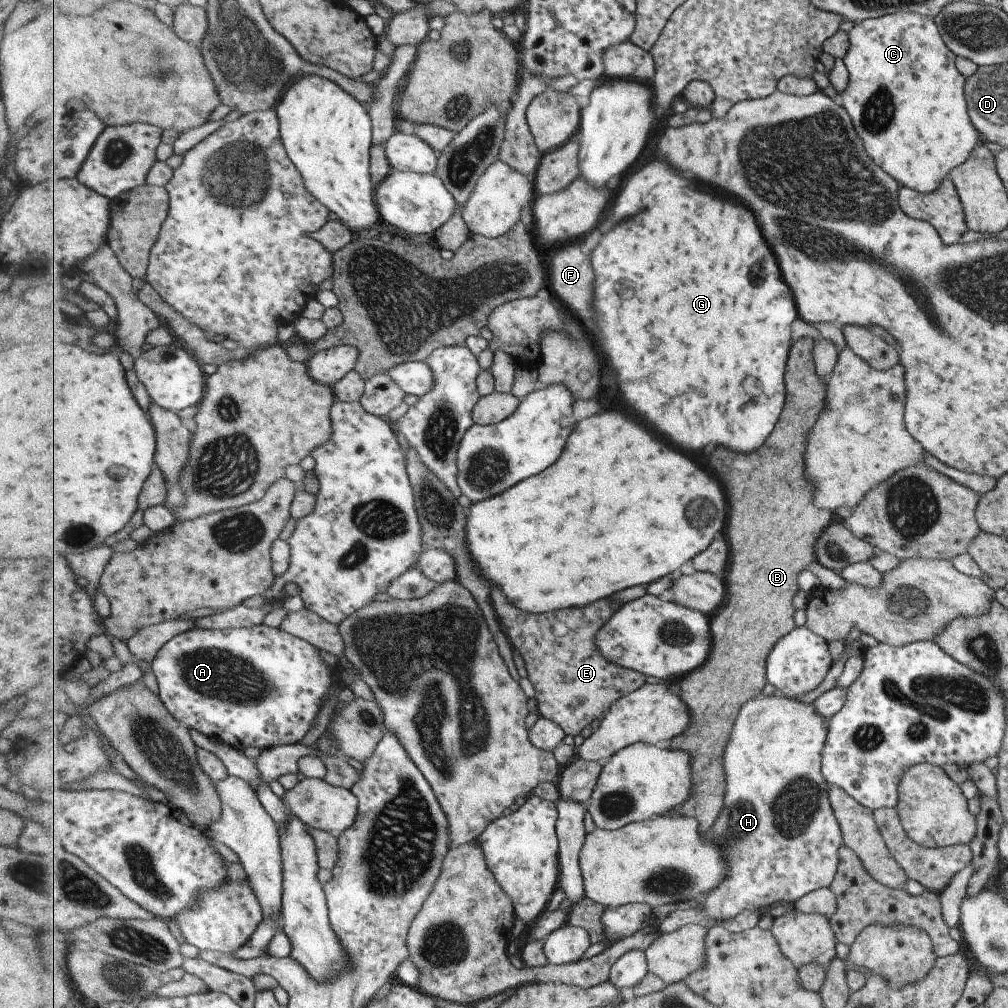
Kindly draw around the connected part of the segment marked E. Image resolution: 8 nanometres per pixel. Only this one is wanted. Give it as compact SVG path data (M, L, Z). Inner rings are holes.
M499 586L492 587L491 594L497 618L499 618L512 647L522 656L526 665L528 680L537 690L536 700L539 717L553 720L565 730L567 735L577 736L587 726L591 726L595 720L601 722L603 716L609 714L609 710L611 710L611 706L615 705L615 702L636 692L646 684L647 676L645 674L609 662L597 648L597 632L613 618L613 614L616 614L622 608L623 605L619 602L613 602L612 604L611 600L604 599L603 601L593 602L593 604L587 604L585 607L572 607L549 613L531 614L513 606Z

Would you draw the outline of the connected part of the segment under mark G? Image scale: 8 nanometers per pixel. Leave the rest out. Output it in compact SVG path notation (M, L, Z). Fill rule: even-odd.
M655 158L655 160L647 162L643 168L637 168L631 174L631 178L625 182L623 190L619 192L615 208L613 208L615 218L625 220L625 218L639 214L641 210L647 214L645 226L655 236L655 248L653 248L655 264L649 268L625 268L621 272L597 272L595 308L599 310L601 338L603 338L605 354L609 356L615 370L619 372L621 388L623 388L623 394L627 396L629 404L637 410L637 414L641 414L647 422L651 422L661 434L671 438L671 442L675 442L677 446L691 450L691 452L701 452L709 444L719 444L719 446L729 446L737 452L753 454L755 450L759 450L766 444L786 409L787 364L790 362L793 322L799 317L798 306L793 290L783 278L773 250L769 248L767 240L763 238L763 232L757 224L755 214L749 208L745 208L741 202L727 202L727 200L723 200L719 196L711 196L711 194L707 194L705 204L697 204L697 202L693 202L693 196L687 194L689 190L697 190L697 186L691 180L683 178L675 168L671 168L671 164L667 160Z

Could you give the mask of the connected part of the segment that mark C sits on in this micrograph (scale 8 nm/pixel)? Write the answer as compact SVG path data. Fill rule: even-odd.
M895 12L855 23L847 32L849 48L843 56L847 85L839 94L841 106L876 166L905 188L931 193L947 174L963 164L981 137L971 126L963 94L964 77L954 66L955 56L945 47L929 16Z

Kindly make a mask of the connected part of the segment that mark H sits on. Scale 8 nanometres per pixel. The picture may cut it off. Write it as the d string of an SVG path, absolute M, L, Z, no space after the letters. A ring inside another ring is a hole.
M783 694L760 696L743 706L735 720L731 740L723 756L727 774L725 806L709 833L719 846L723 846L729 864L729 878L706 895L701 901L701 910L671 912L659 923L662 934L676 932L687 924L702 924L705 928L723 926L725 920L731 920L745 910L763 914L775 904L795 904L813 890L831 885L838 870L839 848L843 846L843 840L828 802L829 785L821 772L826 726L827 721L815 712L813 703L801 702L799 698Z

